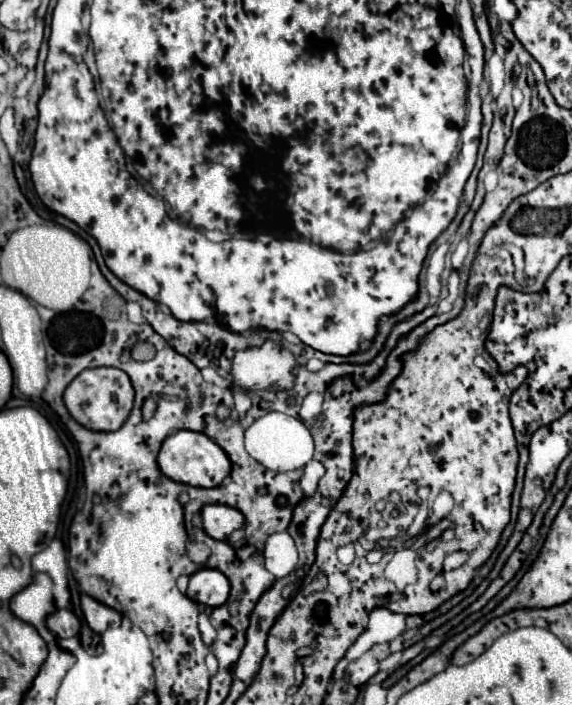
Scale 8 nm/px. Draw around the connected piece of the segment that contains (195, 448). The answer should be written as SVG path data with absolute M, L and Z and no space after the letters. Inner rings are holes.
M175 431L169 435L161 445L157 465L169 479L193 487L217 487L231 473L231 461L227 453L211 437L197 431Z

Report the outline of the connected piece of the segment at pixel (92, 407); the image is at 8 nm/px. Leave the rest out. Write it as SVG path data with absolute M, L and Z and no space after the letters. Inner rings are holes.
M115 367L85 369L67 385L63 393L63 401L71 417L79 425L93 429L93 431L117 431L131 413L133 397L135 397L135 391L129 381L129 375Z

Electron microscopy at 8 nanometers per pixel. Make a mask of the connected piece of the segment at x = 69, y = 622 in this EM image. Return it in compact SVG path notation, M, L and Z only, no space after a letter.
M57 609L47 617L47 627L57 637L75 637L79 633L79 619L69 609Z

